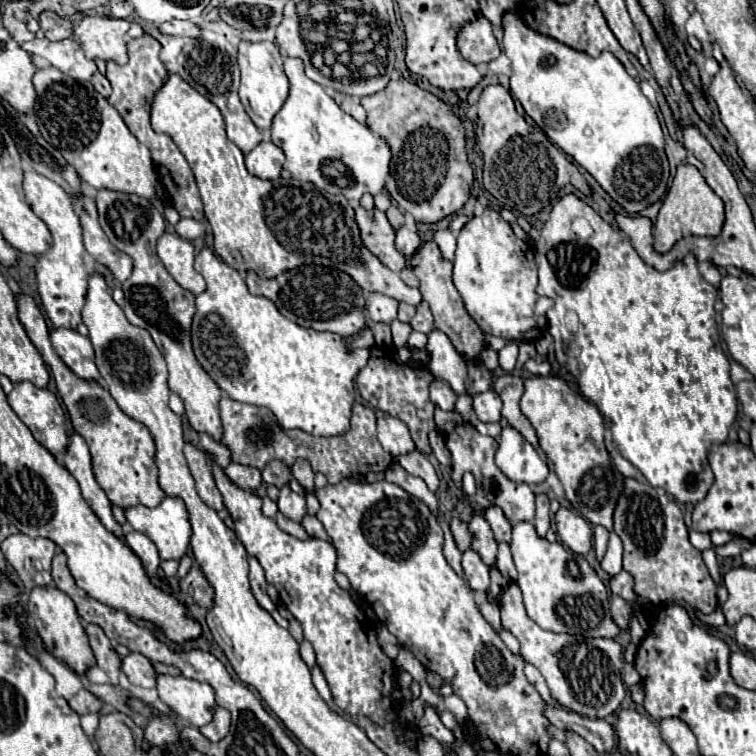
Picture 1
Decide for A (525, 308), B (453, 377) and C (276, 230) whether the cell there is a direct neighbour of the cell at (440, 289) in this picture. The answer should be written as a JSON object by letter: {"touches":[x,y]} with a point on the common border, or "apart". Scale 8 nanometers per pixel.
{"A":{"touches":[463,301]},"B":{"touches":[449,340]},"C":{"touches":[420,293]}}

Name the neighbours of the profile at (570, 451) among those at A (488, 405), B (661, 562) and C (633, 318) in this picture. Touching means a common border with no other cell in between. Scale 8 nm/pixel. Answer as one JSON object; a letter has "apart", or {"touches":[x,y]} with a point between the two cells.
{"A":"apart","B":{"touches":[616,502]},"C":{"touches":[595,406]}}

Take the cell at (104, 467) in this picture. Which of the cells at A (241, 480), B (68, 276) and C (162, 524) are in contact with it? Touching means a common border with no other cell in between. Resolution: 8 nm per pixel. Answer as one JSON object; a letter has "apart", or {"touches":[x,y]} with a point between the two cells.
{"A":"apart","B":{"touches":[46,319]},"C":{"touches":[145,505]}}

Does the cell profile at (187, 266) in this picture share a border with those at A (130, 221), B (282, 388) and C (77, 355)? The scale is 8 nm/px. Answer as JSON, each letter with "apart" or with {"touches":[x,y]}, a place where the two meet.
{"A":{"touches":[167,270]},"B":{"touches":[199,274]},"C":"apart"}

